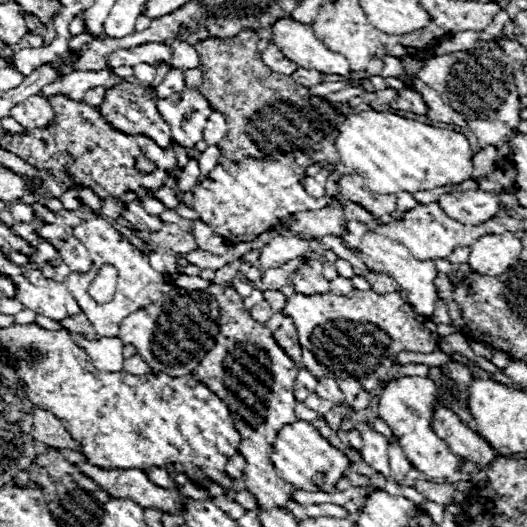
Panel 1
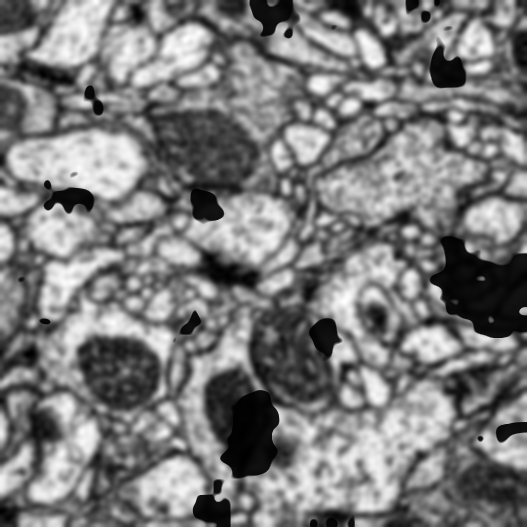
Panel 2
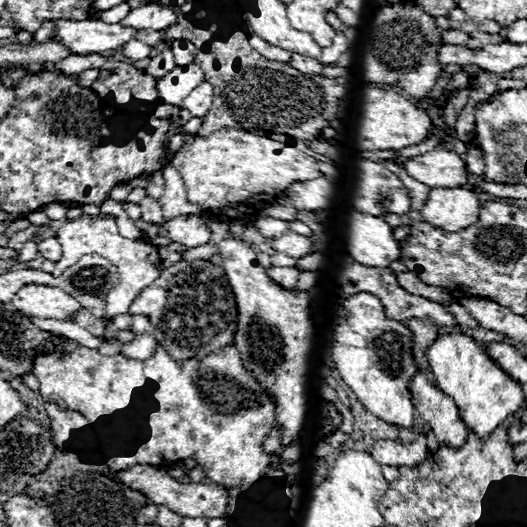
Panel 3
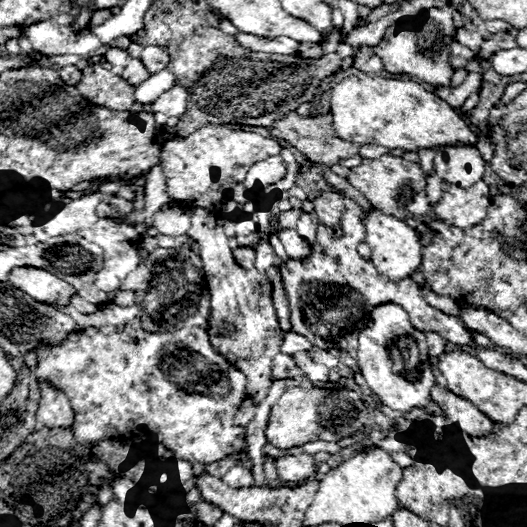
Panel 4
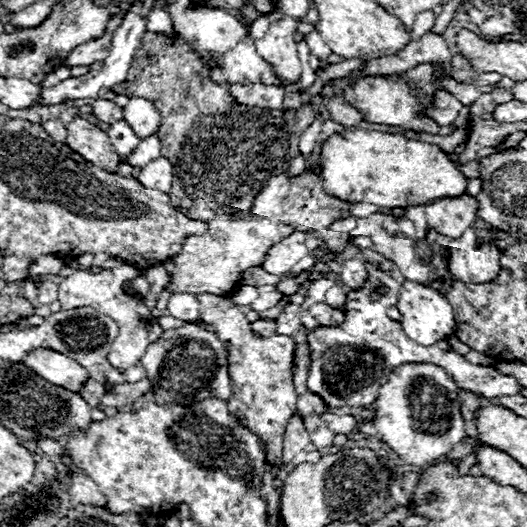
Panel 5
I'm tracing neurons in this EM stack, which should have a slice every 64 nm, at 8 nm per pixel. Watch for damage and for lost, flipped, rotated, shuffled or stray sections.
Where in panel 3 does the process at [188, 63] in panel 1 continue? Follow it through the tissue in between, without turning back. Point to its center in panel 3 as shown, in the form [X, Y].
[151, 17]

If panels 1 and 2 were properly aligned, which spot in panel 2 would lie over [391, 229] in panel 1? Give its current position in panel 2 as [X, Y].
[99, 233]

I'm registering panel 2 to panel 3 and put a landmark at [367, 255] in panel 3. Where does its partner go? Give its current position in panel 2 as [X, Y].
[53, 312]

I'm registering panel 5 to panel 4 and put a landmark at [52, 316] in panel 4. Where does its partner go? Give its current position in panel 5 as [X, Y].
[55, 398]

